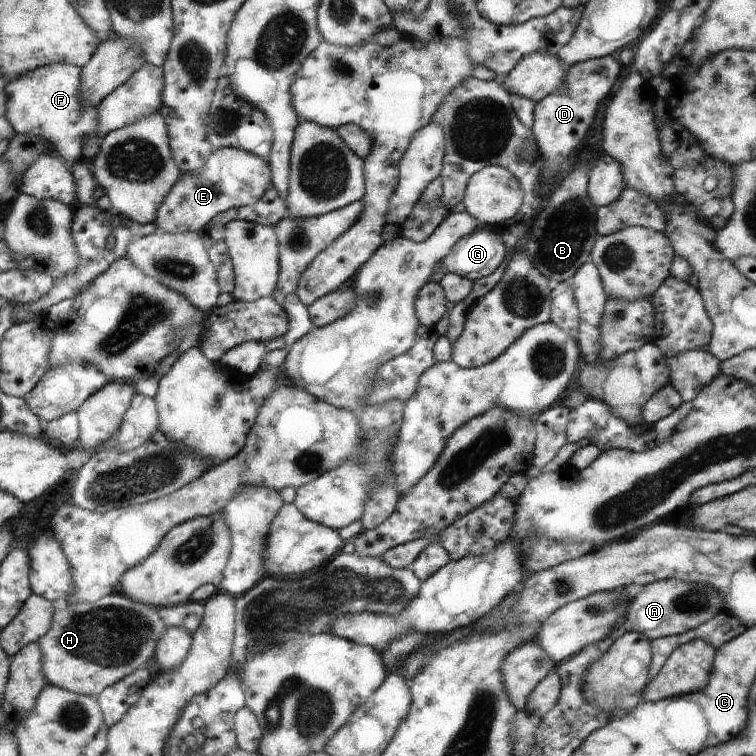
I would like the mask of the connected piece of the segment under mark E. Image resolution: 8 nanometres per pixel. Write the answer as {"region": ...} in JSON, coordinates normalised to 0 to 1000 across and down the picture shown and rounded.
{"region":[[[304,194],[286,197],[263,225],[237,231],[237,239],[210,274],[205,291],[210,304],[230,310],[262,307],[299,278],[335,272],[360,246],[354,210]]]}

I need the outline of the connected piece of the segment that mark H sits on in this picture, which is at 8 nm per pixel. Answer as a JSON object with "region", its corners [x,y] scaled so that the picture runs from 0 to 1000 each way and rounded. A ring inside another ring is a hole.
{"region":[[[157,782],[126,796],[90,795],[87,804],[74,807],[69,815],[66,833],[48,847],[57,862],[57,892],[65,906],[77,907],[98,918],[108,918],[128,923],[143,907],[163,901],[169,892],[181,885],[196,882],[196,876],[206,870],[210,860],[210,845],[221,837],[221,832],[242,829],[255,839],[269,824],[272,803],[265,796],[249,794],[238,800],[206,804],[189,798],[177,796]]]}

